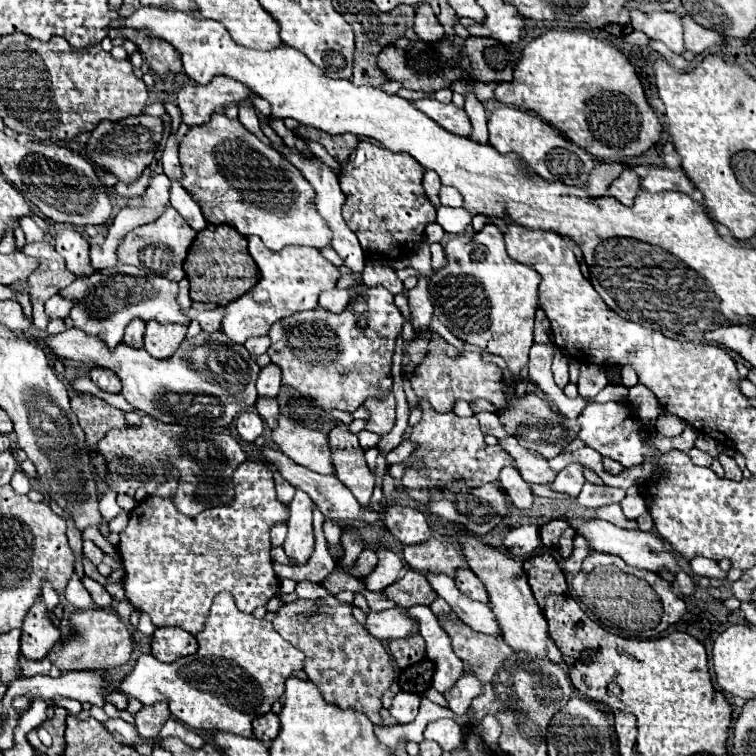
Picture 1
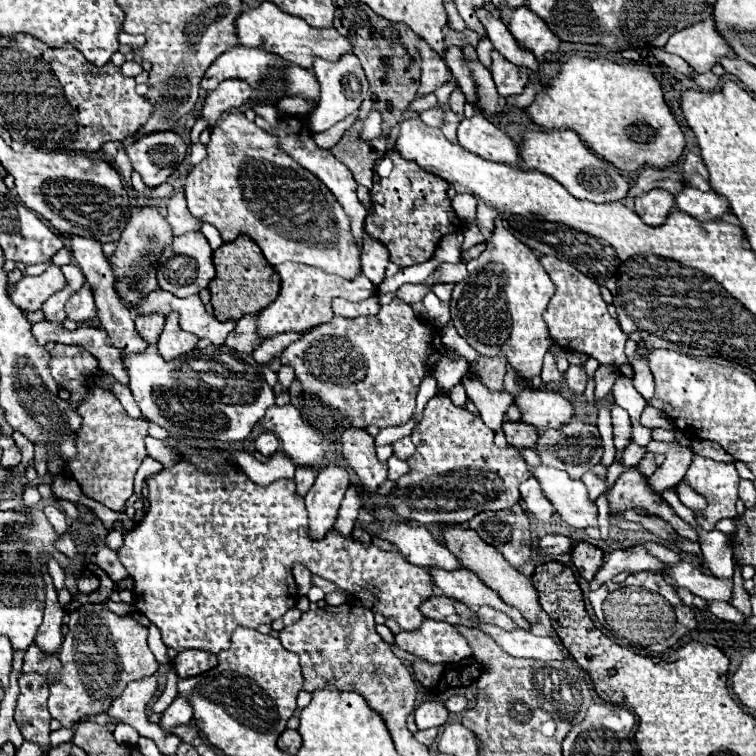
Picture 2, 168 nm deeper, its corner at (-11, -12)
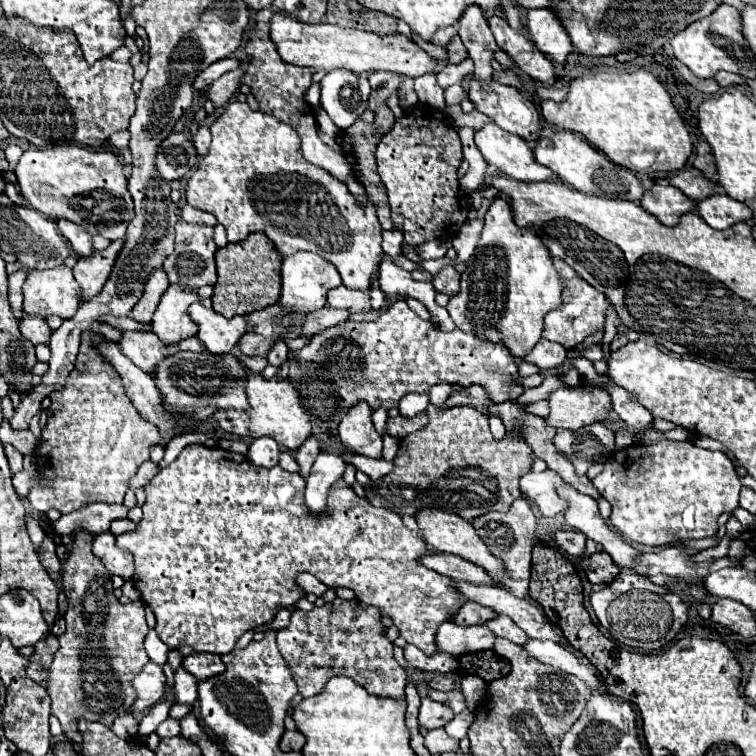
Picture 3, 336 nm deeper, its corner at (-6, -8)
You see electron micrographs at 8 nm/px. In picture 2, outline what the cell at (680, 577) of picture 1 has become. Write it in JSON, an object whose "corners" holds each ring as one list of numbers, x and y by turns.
{"corners":[[713,600,713,602,707,602,707,610,713,612,717,618,721,620,729,620,729,622,737,622,737,624,743,624,743,614,739,610,735,610,729,602,719,602,719,600]]}

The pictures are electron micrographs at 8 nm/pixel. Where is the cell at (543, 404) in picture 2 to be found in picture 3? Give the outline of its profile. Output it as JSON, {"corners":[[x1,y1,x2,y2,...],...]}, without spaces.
{"corners":[[578,384,574,388,558,388,548,398,550,416,546,418,554,428,578,430,582,426,604,422,612,410,612,398,604,386]]}

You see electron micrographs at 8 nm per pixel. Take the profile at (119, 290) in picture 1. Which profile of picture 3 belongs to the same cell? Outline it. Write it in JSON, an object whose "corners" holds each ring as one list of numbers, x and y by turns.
{"corners":[[200,302,190,306,190,316,200,326,200,340,212,354,232,352,232,348,238,346,240,338,246,332,254,330,254,324,250,324,244,316,234,316,228,320,222,314,204,308]]}

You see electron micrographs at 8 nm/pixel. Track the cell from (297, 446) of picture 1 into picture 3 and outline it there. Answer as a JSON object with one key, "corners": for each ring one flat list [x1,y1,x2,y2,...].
{"corners":[[248,372,246,374,246,396,250,402,248,410,216,410,214,418,220,424,222,430,236,434,240,438,262,438,270,436,274,438,280,446,288,450,298,450,298,446,310,436,312,426,310,426,310,416,302,410,300,406,300,396,296,388,290,384,290,380,284,378,272,378,266,380,262,372]]}

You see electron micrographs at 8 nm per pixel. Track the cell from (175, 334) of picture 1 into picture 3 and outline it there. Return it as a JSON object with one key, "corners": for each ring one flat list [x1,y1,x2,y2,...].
{"corners":[[168,286,152,318,154,334,158,334,164,344,176,344,180,340,196,336,198,324,188,314,188,306,194,302,198,302,196,290]]}

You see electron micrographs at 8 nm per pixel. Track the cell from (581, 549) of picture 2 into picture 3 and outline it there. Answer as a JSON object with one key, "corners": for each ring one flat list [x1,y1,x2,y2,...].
{"corners":[[596,552,588,556,582,562,582,568,592,584,610,584,620,574,620,568,614,564,610,554,606,552]]}

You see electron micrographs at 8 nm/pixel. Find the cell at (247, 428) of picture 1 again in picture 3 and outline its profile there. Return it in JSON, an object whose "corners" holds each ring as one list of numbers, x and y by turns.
{"corners":[[258,438,252,442,248,450,248,460,254,466,274,468,278,464,278,454,280,454,280,448,274,438]]}

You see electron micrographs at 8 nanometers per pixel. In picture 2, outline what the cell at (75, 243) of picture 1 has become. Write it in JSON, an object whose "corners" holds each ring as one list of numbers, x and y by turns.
{"corners":[[71,236,71,254,73,254,73,260,77,262,77,266,81,268,81,272,85,274,87,284,91,286,91,292,93,292,95,304,97,304,97,318,99,318,103,330,107,330,113,346,123,350,123,352,143,352,143,350,147,350,147,344,135,332,131,312,121,302,121,298,119,298,117,290,115,290,115,276,113,276,109,260,105,258,105,254,101,250,101,244,97,240,81,238,81,236]]}

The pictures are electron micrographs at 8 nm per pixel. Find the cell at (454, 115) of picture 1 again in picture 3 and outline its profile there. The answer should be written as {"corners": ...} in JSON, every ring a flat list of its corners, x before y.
{"corners":[[494,122,486,124,482,130,476,132,476,146,482,152,484,160,504,174,520,182,562,182,550,168,536,162,532,148,520,138,502,128]]}

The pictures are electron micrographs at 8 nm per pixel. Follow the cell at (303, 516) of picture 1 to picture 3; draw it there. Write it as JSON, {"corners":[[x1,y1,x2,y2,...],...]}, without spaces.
{"corners":[[324,452,318,454,316,462,312,464,310,476,306,478,306,492,304,492,304,500,310,512,320,514,324,510,328,490,338,478,342,478,344,468,346,464,340,456,324,454]]}

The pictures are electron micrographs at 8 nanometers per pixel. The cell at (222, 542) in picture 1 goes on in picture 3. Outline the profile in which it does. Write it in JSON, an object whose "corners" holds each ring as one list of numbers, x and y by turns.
{"corners":[[192,444,192,446,186,446,180,456,166,468,162,468,154,480,144,488,146,492,146,504,142,506,142,512,144,512,144,518,142,522,138,524,136,532,126,532,122,536,116,538,116,544,124,550,130,550,134,554,134,560,136,560,136,574,134,574,134,586,142,592,142,602,146,606,150,606,156,614,156,632,158,632,158,638,168,644,168,648,178,648,178,646,192,646,196,652,210,652,210,654,228,654,234,644,238,642,238,638,246,632,246,630,252,630,256,626,262,626,266,622,272,622,276,612,282,610,282,608,292,608,302,596,306,596,306,592,296,584,296,578,300,572,310,572,312,576,316,576,322,584,326,584,328,588,352,588,356,592,356,598,370,604,370,606,376,606,380,608,380,612,384,616,390,616,394,620,394,624,400,628,400,636,406,638,406,642,418,646,426,656,434,656,438,654,438,648,436,648,436,630,442,622,448,622,456,616,456,612,468,602,454,586,454,582,446,576,440,576,438,572,426,568,420,558,430,554,432,548,426,546,426,542,414,534,412,530,408,530,404,524,402,524,402,516,396,514,396,512,390,512,388,508,376,508,372,506,366,498,360,498,356,496,356,492,344,482,344,480,338,480,332,484,330,492,328,492,328,502,326,502,326,512,322,512,320,516,312,514,308,508,304,508,304,478,298,476,298,474,290,474,286,470,282,470,280,466,274,466,272,470,266,470,266,468,258,468,254,464,250,464,250,460,242,454,236,454,236,452,226,452,226,450,220,450,220,448,206,448,206,446,200,446,200,444]]}

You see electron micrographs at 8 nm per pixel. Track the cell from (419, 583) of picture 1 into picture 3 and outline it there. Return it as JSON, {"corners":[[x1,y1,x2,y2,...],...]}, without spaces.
{"corners":[[468,602,464,608,460,608,460,612,456,614,454,622,458,626,474,626,474,624,484,624,488,620,492,620,494,616,498,616,492,608,480,606,476,602]]}

